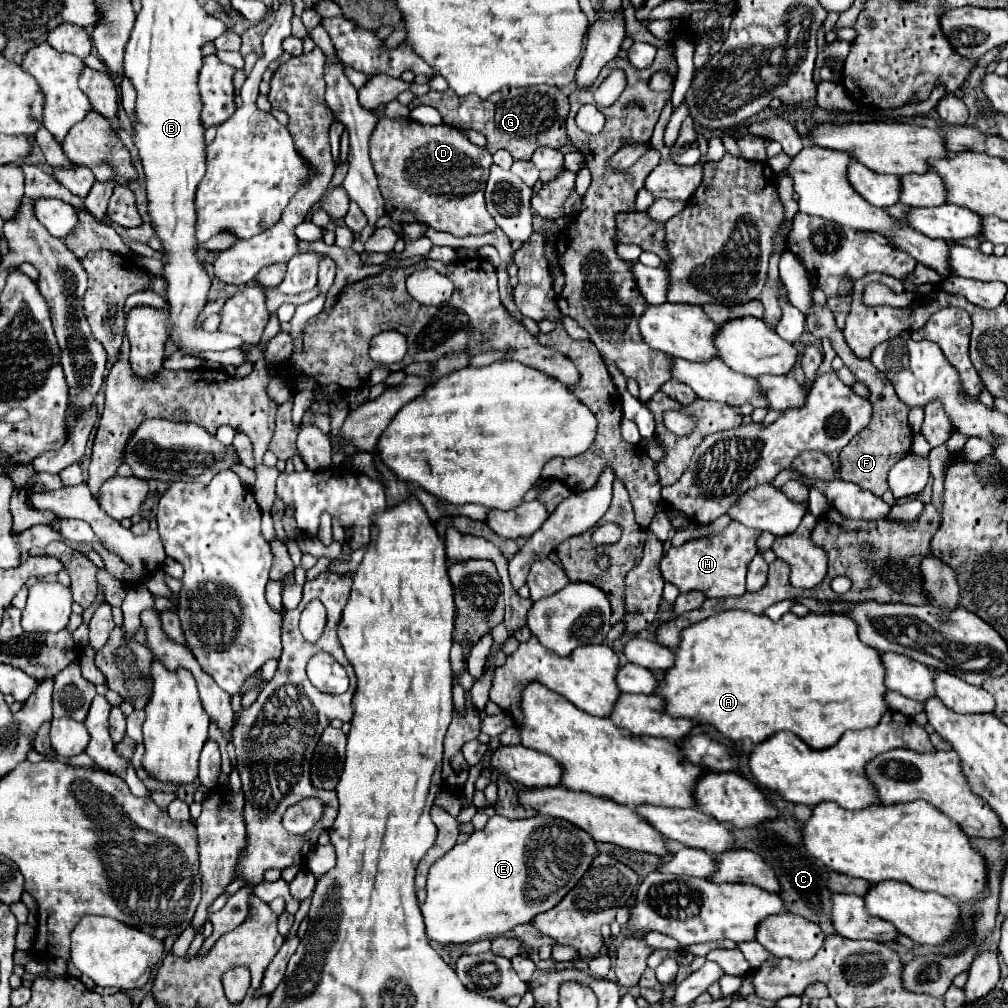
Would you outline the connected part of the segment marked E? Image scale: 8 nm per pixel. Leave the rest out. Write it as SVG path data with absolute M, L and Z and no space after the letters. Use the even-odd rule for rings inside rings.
M495 814L483 830L475 830L465 844L455 844L431 866L427 878L427 900L421 906L425 932L431 940L441 944L477 942L485 938L493 940L503 936L513 926L531 922L539 912L547 912L557 906L557 902L563 900L563 896L589 870L595 856L595 840L567 820L539 814L527 820L509 820Z

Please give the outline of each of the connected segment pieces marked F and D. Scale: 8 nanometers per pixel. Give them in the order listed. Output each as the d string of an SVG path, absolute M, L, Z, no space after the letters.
M817 304L813 306L815 310L807 316L807 328L813 336L827 336L833 342L833 348L837 352L837 356L845 362L845 366L853 372L855 380L865 384L869 388L869 402L873 406L873 416L871 422L865 426L865 430L861 430L859 434L855 434L855 438L851 438L851 442L841 450L839 454L839 478L845 482L855 482L857 486L861 486L863 490L873 492L875 496L883 496L889 486L887 486L887 474L891 470L891 466L895 462L899 462L901 458L905 458L905 454L911 452L911 442L913 442L913 432L909 428L907 422L907 412L909 408L897 398L891 382L887 382L887 378L869 362L869 360L861 360L857 358L845 338L843 332L837 328L835 318L831 314L829 308L819 308Z
M383 118L371 138L371 162L391 222L421 222L455 238L483 236L497 228L483 198L493 158L485 148L471 144L457 128L447 124L427 126L411 118Z

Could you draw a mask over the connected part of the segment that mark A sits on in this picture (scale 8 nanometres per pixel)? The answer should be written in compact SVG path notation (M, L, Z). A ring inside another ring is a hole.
M727 610L727 612L719 612L715 616L709 616L701 622L691 624L689 628L685 628L681 632L681 644L675 650L675 662L669 670L663 672L661 682L657 684L657 690L653 690L655 696L661 696L665 702L665 714L673 716L673 718L687 718L693 720L695 724L711 724L713 728L719 730L719 734L723 738L729 738L733 742L741 742L745 738L749 738L753 744L763 742L765 738L769 738L771 734L779 732L779 730L787 730L793 732L795 736L799 736L809 748L813 750L823 750L833 746L843 732L847 730L863 730L863 728L871 728L881 720L881 714L885 710L889 710L889 706L883 702L883 694L885 694L885 684L883 684L883 664L879 660L879 652L865 646L859 636L857 636L857 626L849 616L843 614L815 614L809 612L807 616L795 616L791 612L783 614L777 622L769 620L765 614L751 614L747 610Z

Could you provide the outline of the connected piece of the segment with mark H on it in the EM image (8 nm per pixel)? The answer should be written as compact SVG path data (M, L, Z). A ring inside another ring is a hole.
M729 522L727 528L709 536L689 540L679 548L669 548L661 558L661 574L681 592L701 590L707 598L727 598L745 594L745 572L751 558L757 554L757 530L747 530L741 522Z

